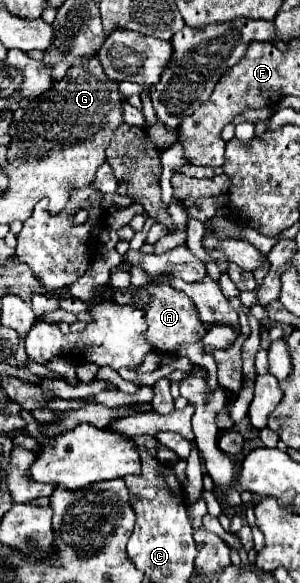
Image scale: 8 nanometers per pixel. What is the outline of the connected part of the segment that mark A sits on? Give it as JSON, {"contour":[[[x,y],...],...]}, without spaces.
{"contour":[[[168,283],[152,285],[148,289],[148,293],[152,295],[152,299],[148,301],[148,309],[146,309],[146,321],[148,321],[146,337],[150,339],[154,349],[158,353],[184,355],[194,365],[206,367],[208,369],[208,383],[210,383],[210,387],[218,387],[220,383],[216,379],[216,361],[210,355],[206,355],[206,351],[204,351],[204,347],[200,343],[200,339],[208,331],[208,327],[204,327],[202,321],[198,319],[198,315],[194,311],[194,303],[186,297],[186,293],[172,289]]]}

